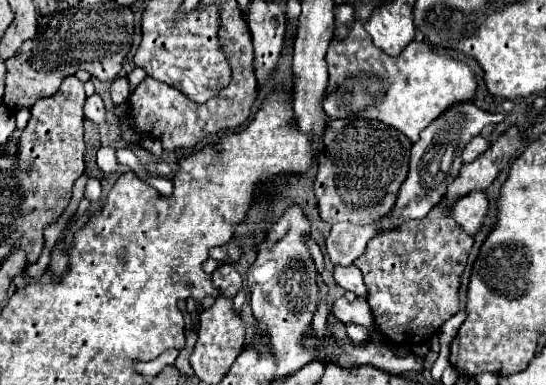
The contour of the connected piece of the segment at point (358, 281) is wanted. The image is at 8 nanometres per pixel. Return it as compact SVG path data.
M355 265L335 267L335 281L337 281L343 289L355 293L357 297L361 297L361 299L367 297L367 287L365 287L363 275L361 275L361 271L359 271Z

